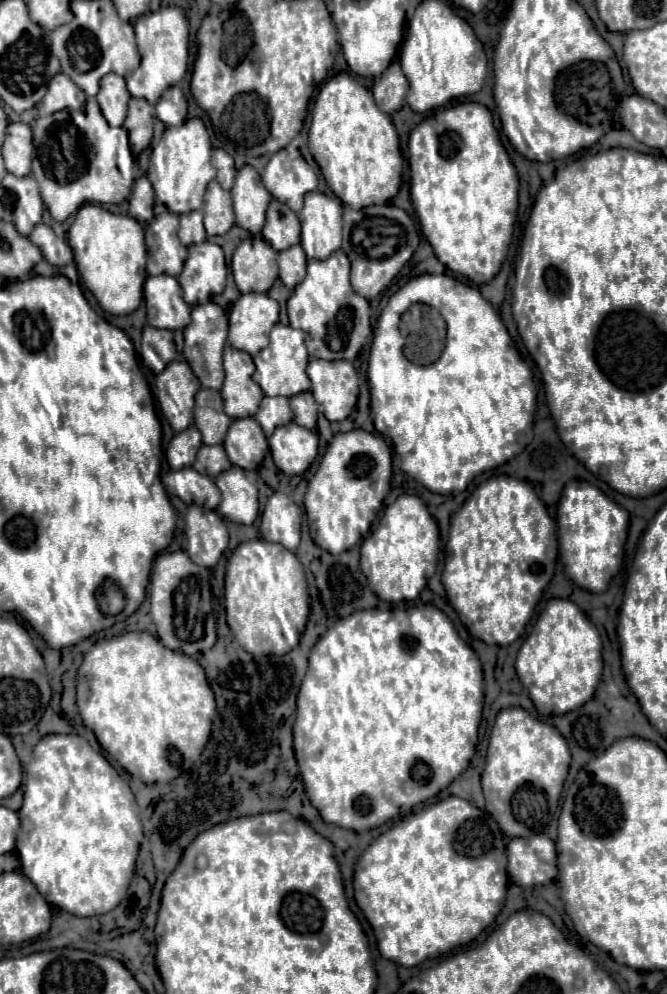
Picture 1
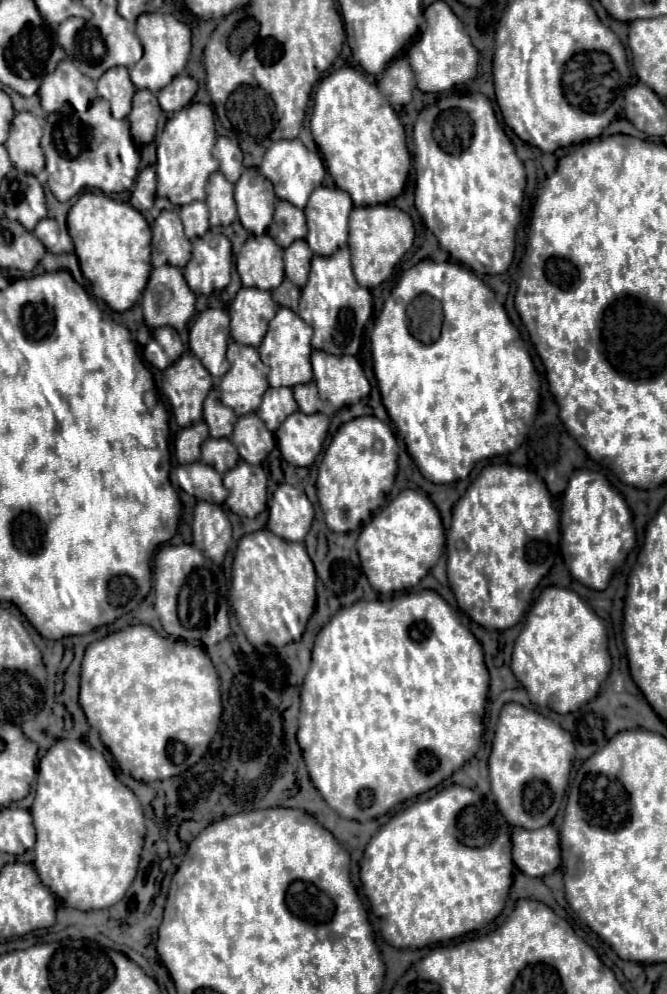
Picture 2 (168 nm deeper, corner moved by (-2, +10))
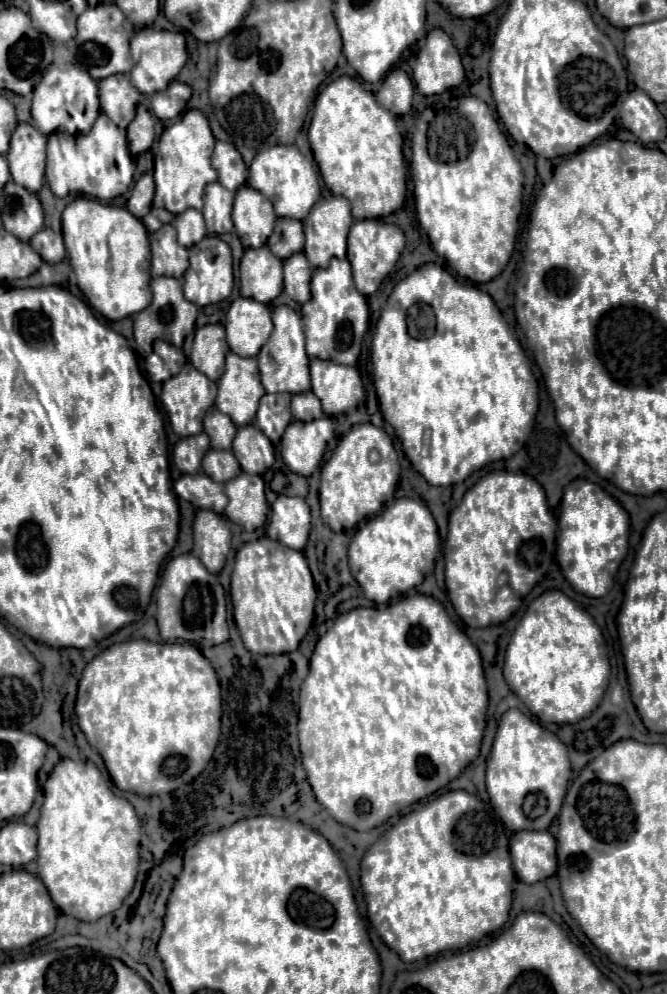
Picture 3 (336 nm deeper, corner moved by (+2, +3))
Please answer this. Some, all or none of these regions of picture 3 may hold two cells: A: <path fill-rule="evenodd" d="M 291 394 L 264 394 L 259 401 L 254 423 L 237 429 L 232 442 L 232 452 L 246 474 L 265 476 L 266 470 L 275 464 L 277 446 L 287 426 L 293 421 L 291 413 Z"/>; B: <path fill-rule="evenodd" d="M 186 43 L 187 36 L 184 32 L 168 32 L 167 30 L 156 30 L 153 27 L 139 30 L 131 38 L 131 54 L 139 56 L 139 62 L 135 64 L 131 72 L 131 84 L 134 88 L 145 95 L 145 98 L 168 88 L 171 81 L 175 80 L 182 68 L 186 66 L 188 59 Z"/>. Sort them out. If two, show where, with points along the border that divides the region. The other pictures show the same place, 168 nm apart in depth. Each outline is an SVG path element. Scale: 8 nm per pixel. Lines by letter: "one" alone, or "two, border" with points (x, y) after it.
A: two, border (253, 425), (256, 425), (276, 446)
B: one

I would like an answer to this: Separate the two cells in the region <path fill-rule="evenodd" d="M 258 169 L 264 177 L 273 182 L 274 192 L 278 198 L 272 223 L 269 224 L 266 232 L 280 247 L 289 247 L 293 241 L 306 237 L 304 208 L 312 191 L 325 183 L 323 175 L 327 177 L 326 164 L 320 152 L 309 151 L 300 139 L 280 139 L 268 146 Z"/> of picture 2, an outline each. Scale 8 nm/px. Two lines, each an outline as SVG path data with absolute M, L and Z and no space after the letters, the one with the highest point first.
M280 139L274 141L266 150L262 163L258 167L264 177L273 182L274 192L278 199L289 201L298 209L304 209L316 187L322 186L323 175L327 177L326 164L320 152L313 153L300 141L300 139Z
M278 199L272 223L266 232L282 248L289 247L293 241L304 239L307 232L304 209Z

